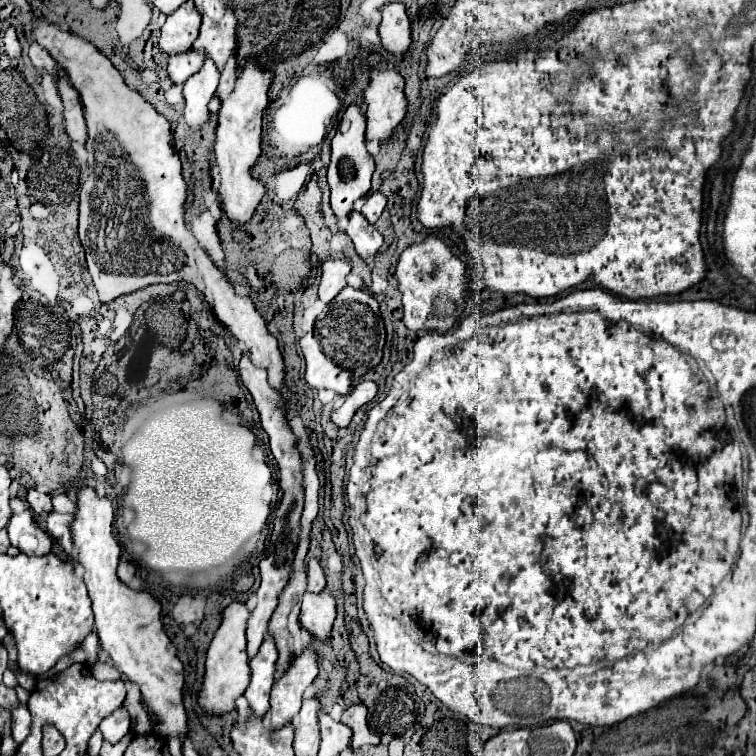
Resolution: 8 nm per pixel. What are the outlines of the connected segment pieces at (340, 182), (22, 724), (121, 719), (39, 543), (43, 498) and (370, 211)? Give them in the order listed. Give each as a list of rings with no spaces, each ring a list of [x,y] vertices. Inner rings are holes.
[[[350,104],[338,124],[336,136],[330,142],[332,148],[332,156],[330,156],[330,164],[326,168],[326,178],[328,178],[328,186],[332,190],[330,196],[330,204],[332,210],[338,218],[344,218],[350,214],[354,200],[366,196],[366,192],[370,190],[370,178],[374,172],[374,158],[368,154],[366,150],[366,138],[364,138],[364,130],[366,130],[366,118],[364,118],[364,108],[358,104]]]
[[[16,686],[16,696],[18,706],[11,711],[11,731],[14,742],[20,744],[30,734],[31,715],[27,708],[30,692],[26,692],[22,686]]]
[[[120,706],[118,710],[114,710],[108,718],[104,718],[104,720],[100,722],[98,730],[102,732],[104,740],[116,744],[122,736],[126,736],[126,734],[130,732],[128,726],[130,726],[130,714],[126,712],[124,706]]]
[[[24,510],[22,514],[12,514],[6,528],[12,546],[16,546],[24,554],[44,556],[52,550],[50,536],[44,530],[40,530],[30,510]]]
[[[32,488],[32,490],[28,490],[28,496],[26,496],[26,500],[28,500],[30,508],[32,508],[36,514],[40,514],[40,516],[44,516],[44,514],[52,512],[50,494],[42,494],[42,492],[38,492],[36,488]]]
[[[372,192],[368,198],[366,198],[366,202],[364,202],[364,206],[362,206],[362,216],[370,222],[370,224],[374,224],[378,218],[380,218],[380,214],[382,214],[382,210],[386,208],[386,196],[382,194],[382,192]]]

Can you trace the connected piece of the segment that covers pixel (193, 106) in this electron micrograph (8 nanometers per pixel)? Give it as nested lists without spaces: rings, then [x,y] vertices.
[[[204,56],[202,68],[196,74],[192,74],[192,78],[186,80],[184,118],[190,120],[194,128],[200,128],[208,120],[208,102],[216,94],[218,80],[220,80],[220,70],[208,56]]]

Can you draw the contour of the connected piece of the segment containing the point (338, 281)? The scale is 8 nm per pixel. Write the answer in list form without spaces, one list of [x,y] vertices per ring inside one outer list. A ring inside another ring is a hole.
[[[326,260],[320,264],[320,286],[318,286],[318,298],[328,304],[344,286],[346,276],[350,272],[350,262],[346,260]]]

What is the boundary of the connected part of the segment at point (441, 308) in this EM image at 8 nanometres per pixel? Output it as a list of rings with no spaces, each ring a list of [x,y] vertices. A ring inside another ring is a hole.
[[[428,236],[420,244],[412,244],[400,254],[394,276],[402,294],[402,322],[408,330],[448,332],[462,318],[462,302],[466,292],[466,264],[454,256],[448,244],[438,236]]]

